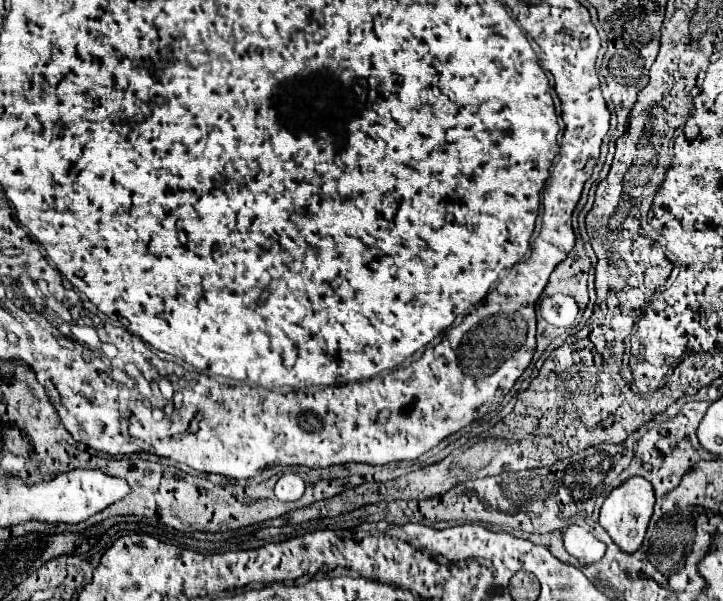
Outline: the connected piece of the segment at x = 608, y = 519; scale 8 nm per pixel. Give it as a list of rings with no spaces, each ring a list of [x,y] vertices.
[[[633,477],[621,483],[617,489],[609,493],[609,497],[603,501],[601,513],[599,513],[599,525],[609,533],[609,537],[623,549],[623,551],[637,551],[643,543],[647,523],[653,515],[655,505],[655,491],[653,485],[647,479]]]

